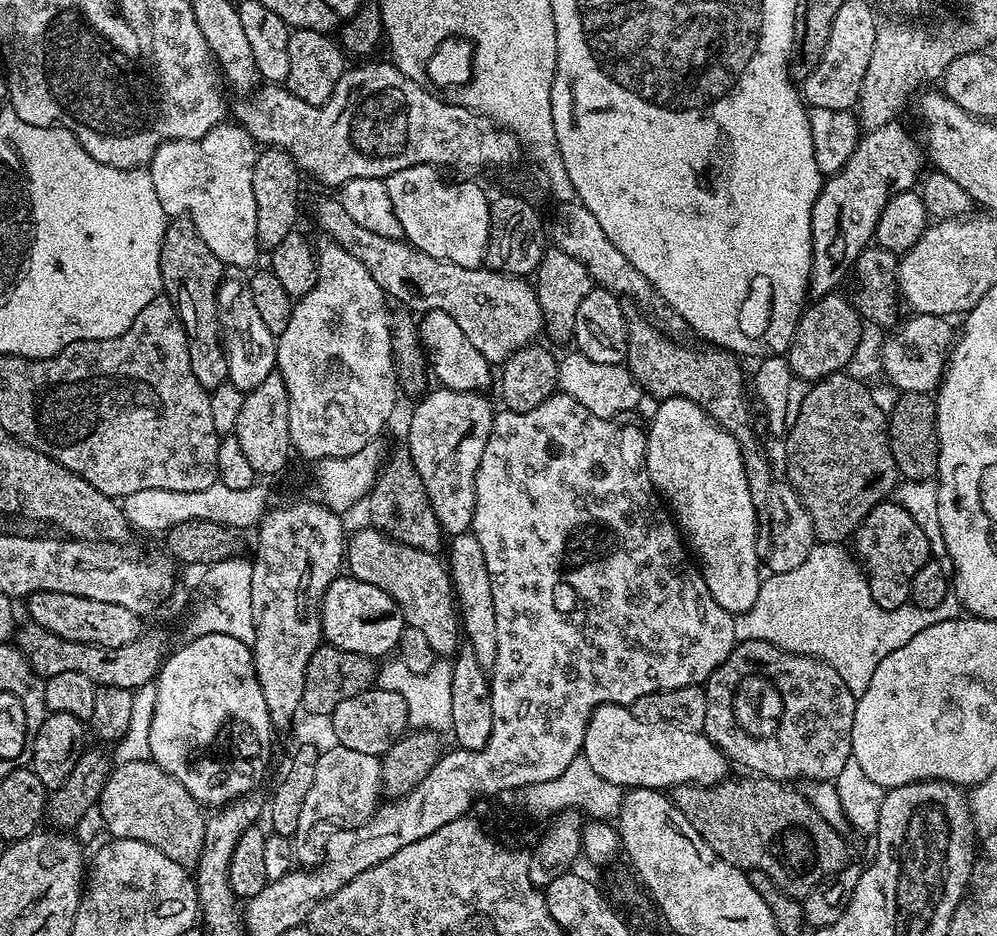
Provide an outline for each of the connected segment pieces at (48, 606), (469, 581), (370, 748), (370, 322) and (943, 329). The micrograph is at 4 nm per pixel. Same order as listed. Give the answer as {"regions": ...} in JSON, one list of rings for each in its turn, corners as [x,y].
{"regions":[[[[35,592],[27,597],[27,619],[33,624],[58,634],[70,642],[82,642],[94,646],[117,648],[134,642],[142,635],[141,613],[126,610],[126,606],[114,606],[114,602],[94,602],[94,598],[78,598],[78,594],[58,594],[57,592]]],[[[470,530],[451,537],[450,543],[452,545],[448,548],[446,566],[452,577],[452,587],[458,603],[458,612],[462,619],[462,632],[467,645],[474,656],[478,658],[481,666],[486,670],[491,670],[496,661],[496,651],[498,650],[498,625],[494,618],[494,590],[490,590],[490,574],[486,571],[486,557],[482,555],[482,545],[478,543],[478,538]]],[[[379,686],[368,688],[362,694],[354,694],[354,698],[346,698],[338,702],[330,717],[332,732],[336,735],[335,743],[346,750],[359,750],[362,754],[374,754],[383,758],[409,731],[408,711],[402,694],[394,690],[386,690]]],[[[325,243],[324,249],[320,248],[316,262],[316,284],[310,290],[310,294],[299,297],[292,305],[290,323],[286,325],[286,330],[276,337],[276,371],[280,373],[282,382],[286,382],[288,391],[288,405],[290,406],[290,438],[292,447],[298,453],[301,452],[309,462],[325,460],[326,458],[342,458],[350,454],[358,454],[366,442],[377,439],[381,435],[380,431],[388,424],[388,419],[392,416],[392,411],[396,408],[396,392],[398,393],[398,369],[394,363],[392,354],[392,328],[388,324],[388,304],[383,290],[374,282],[370,270],[354,258],[337,244]]],[[[913,315],[913,320],[905,319],[891,333],[880,352],[880,364],[884,367],[884,376],[900,392],[935,393],[944,370],[948,366],[948,357],[954,347],[954,335],[947,319],[942,316]]]]}

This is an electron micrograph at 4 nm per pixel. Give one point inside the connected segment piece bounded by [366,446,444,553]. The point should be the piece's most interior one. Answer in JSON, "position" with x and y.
{"position":[397,504]}

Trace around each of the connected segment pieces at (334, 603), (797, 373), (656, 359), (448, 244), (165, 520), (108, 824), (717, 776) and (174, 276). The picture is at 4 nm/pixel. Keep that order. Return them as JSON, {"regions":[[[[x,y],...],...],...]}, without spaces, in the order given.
{"regions":[[[[341,574],[334,582],[330,582],[320,607],[323,639],[338,650],[350,650],[354,654],[373,658],[387,657],[400,641],[405,626],[398,602],[394,602],[386,590],[370,586],[370,582],[356,580],[351,574]]],[[[832,296],[813,299],[800,315],[794,338],[790,342],[786,357],[793,377],[811,382],[825,380],[836,372],[845,371],[856,356],[860,344],[862,317],[855,303],[836,300]]],[[[633,315],[628,322],[626,367],[632,371],[632,376],[647,395],[649,392],[650,395],[656,396],[657,401],[677,396],[694,402],[712,421],[722,425],[740,442],[742,462],[746,470],[746,486],[750,486],[750,498],[754,498],[758,506],[763,506],[766,494],[770,494],[774,473],[772,464],[756,437],[756,428],[752,425],[752,408],[748,405],[748,392],[744,389],[741,361],[733,353],[715,346],[687,348],[684,342],[661,330],[651,319],[640,316]]],[[[419,164],[418,166],[406,166],[406,170],[398,170],[390,174],[384,185],[390,194],[390,206],[394,206],[394,214],[400,223],[400,231],[403,239],[413,244],[419,252],[430,254],[435,260],[446,260],[449,264],[478,268],[484,264],[486,246],[490,238],[490,196],[487,196],[476,184],[471,184],[471,179],[464,178],[461,184],[451,184],[439,176],[433,165]]],[[[219,482],[206,486],[206,490],[183,492],[182,490],[154,490],[143,488],[134,494],[123,497],[122,511],[129,529],[140,532],[167,533],[169,528],[187,520],[205,520],[222,524],[229,530],[240,528],[255,529],[264,519],[264,513],[270,507],[268,492],[261,486],[253,486],[246,490],[230,490],[230,486]]],[[[150,758],[115,765],[100,795],[98,811],[109,837],[146,842],[189,870],[195,869],[200,860],[204,849],[205,809],[178,778],[166,774]]],[[[603,704],[593,710],[582,754],[601,778],[625,790],[716,784],[729,775],[730,769],[728,757],[703,731],[691,732],[666,722],[642,722],[642,718],[634,718],[631,707],[623,704]]],[[[178,216],[169,219],[166,226],[166,234],[162,238],[162,250],[160,251],[160,273],[162,274],[162,288],[167,299],[176,305],[180,312],[180,320],[184,323],[188,349],[190,350],[190,370],[194,370],[194,378],[203,388],[213,390],[222,386],[228,379],[228,358],[226,355],[226,344],[222,339],[222,300],[220,304],[220,279],[226,273],[225,265],[206,246],[202,234],[190,222],[186,216]]]]}

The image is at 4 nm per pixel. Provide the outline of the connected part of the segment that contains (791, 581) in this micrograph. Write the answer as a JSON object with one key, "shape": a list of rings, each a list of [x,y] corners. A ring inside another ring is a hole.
{"shape":[[[817,542],[798,570],[769,575],[761,583],[754,606],[736,616],[734,630],[737,641],[770,642],[787,652],[823,660],[838,670],[852,693],[861,696],[886,654],[894,654],[898,646],[906,646],[914,634],[934,622],[955,620],[962,609],[955,595],[949,594],[934,610],[915,608],[911,602],[898,610],[882,610],[870,594],[861,561],[844,547],[843,543]]]}

